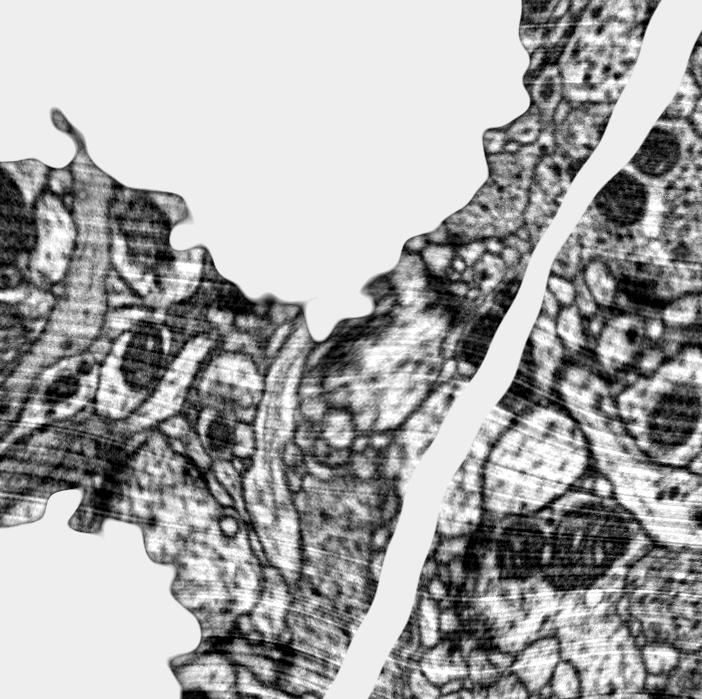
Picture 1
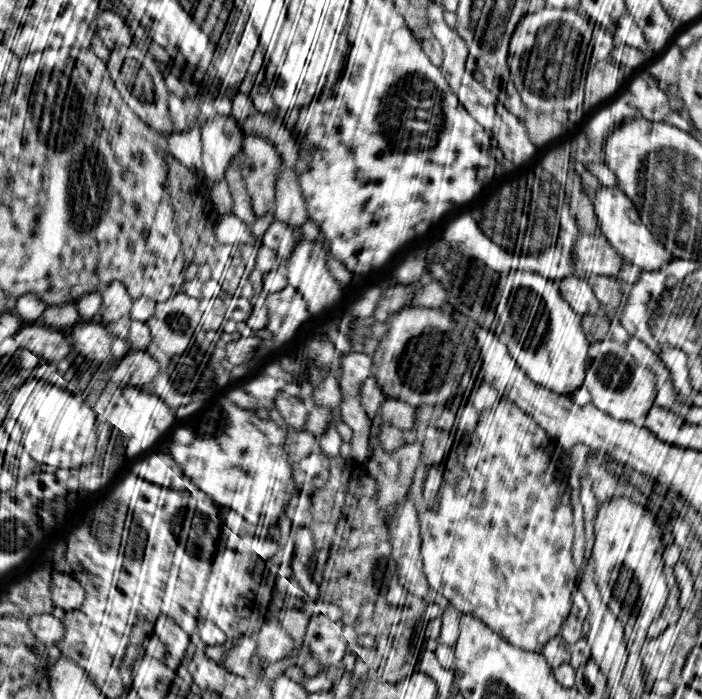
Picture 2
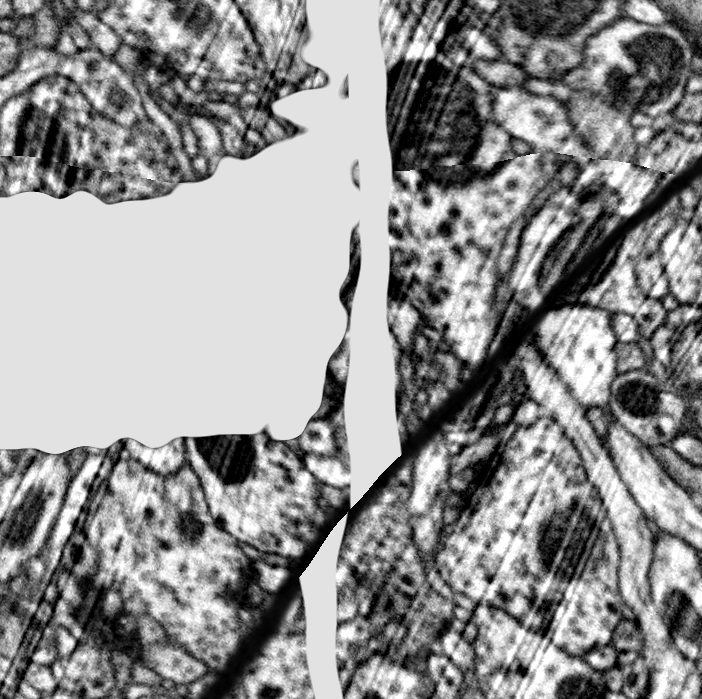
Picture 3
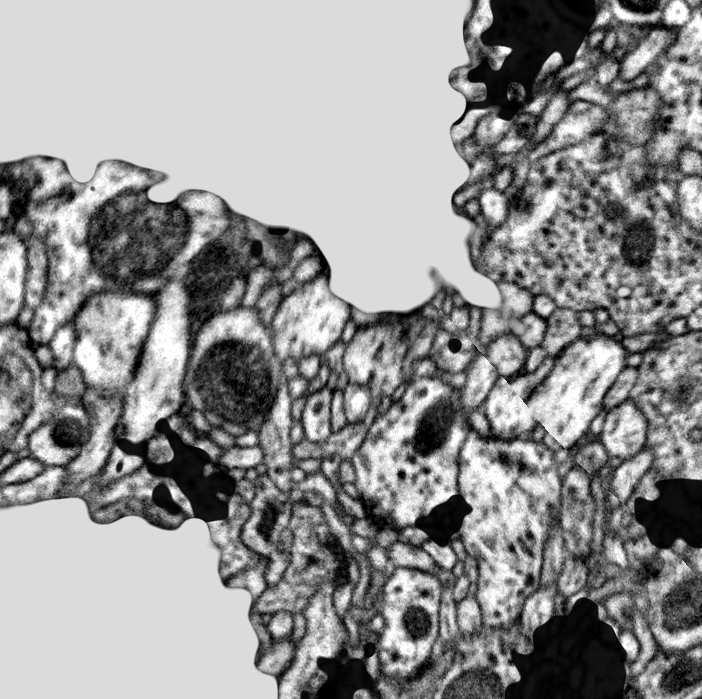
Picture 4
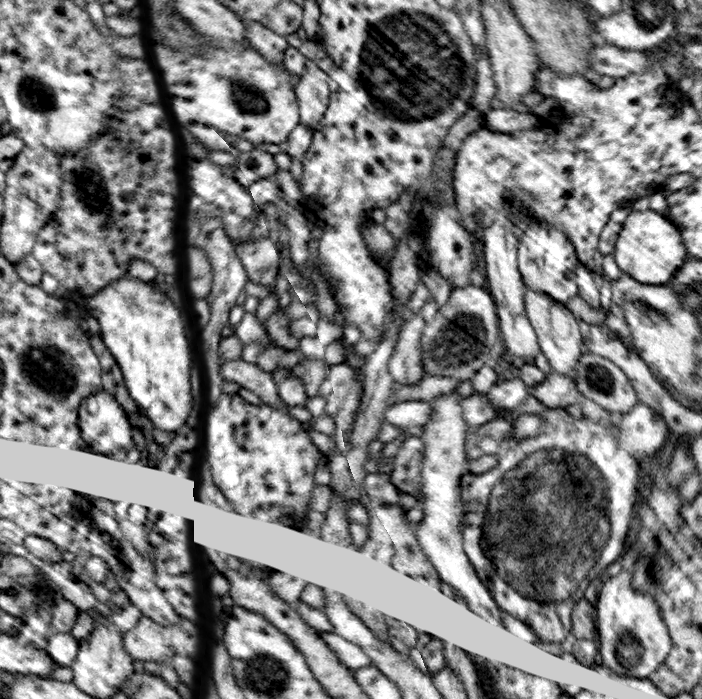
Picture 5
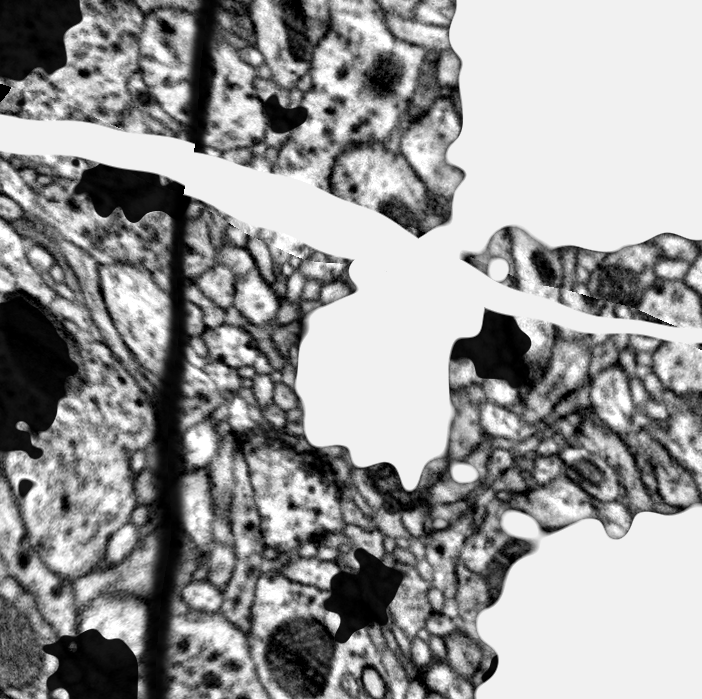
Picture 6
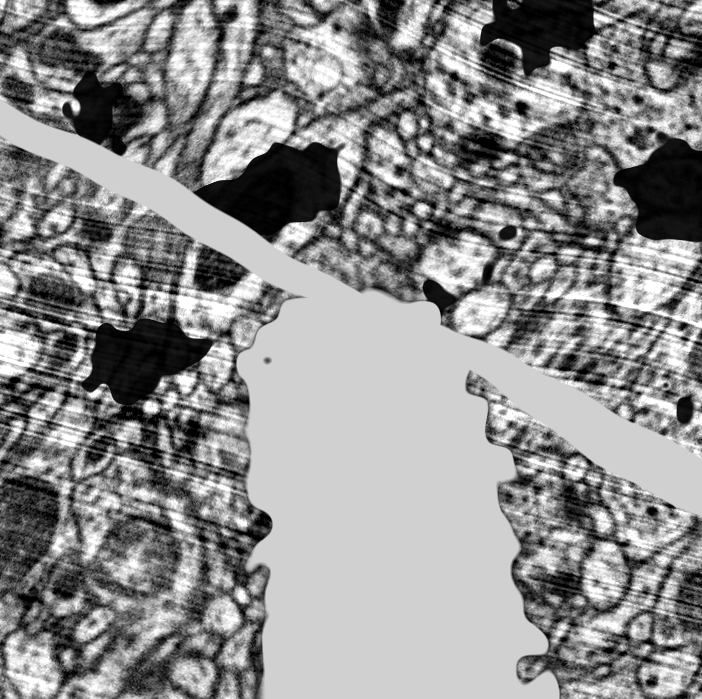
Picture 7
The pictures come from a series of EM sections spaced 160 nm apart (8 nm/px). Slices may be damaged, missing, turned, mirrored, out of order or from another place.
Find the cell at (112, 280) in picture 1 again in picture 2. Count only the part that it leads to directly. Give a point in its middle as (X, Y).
(596, 255)

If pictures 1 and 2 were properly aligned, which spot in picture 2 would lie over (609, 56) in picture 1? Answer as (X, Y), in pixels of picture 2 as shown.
(53, 10)

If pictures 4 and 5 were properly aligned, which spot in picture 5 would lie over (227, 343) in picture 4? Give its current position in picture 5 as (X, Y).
(459, 314)

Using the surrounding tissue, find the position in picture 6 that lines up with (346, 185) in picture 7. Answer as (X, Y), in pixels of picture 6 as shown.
(332, 182)

